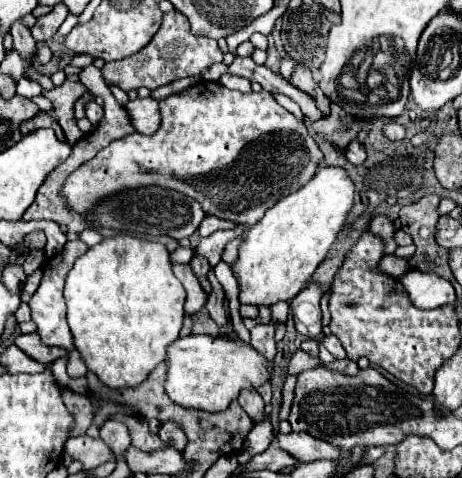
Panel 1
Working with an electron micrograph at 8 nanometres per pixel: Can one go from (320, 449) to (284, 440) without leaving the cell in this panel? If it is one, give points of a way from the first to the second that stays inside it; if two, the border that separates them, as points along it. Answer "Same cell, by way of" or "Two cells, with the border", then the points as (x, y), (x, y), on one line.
Same cell, by way of (302, 444)

